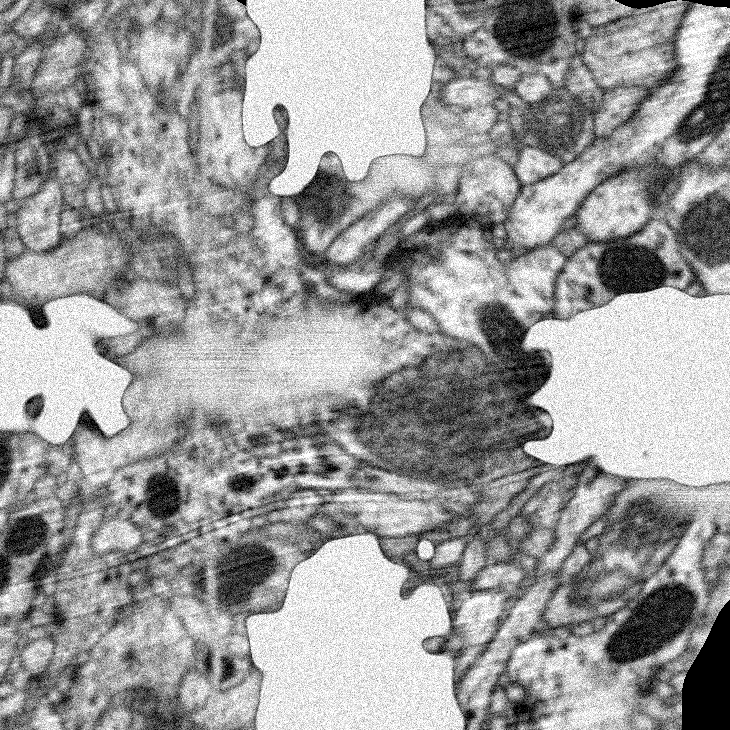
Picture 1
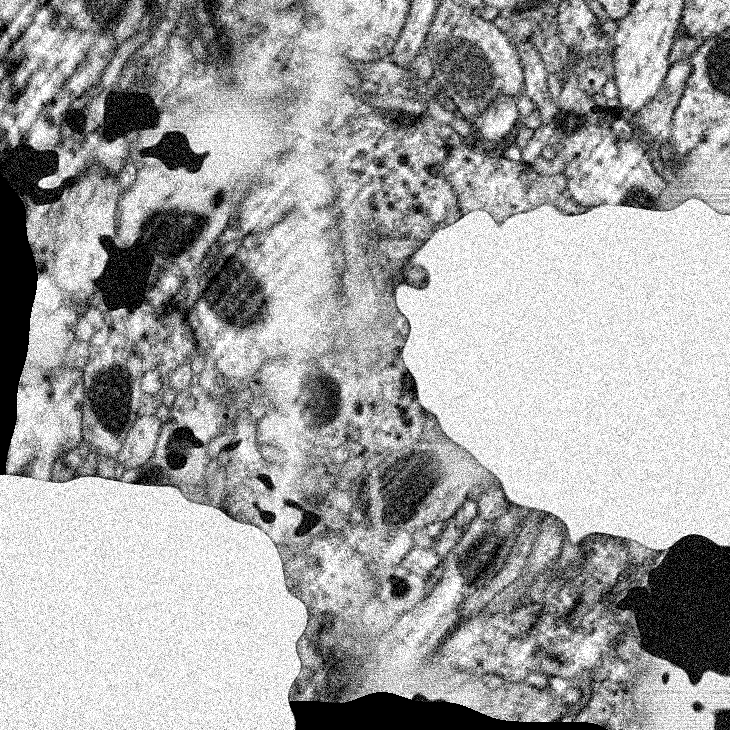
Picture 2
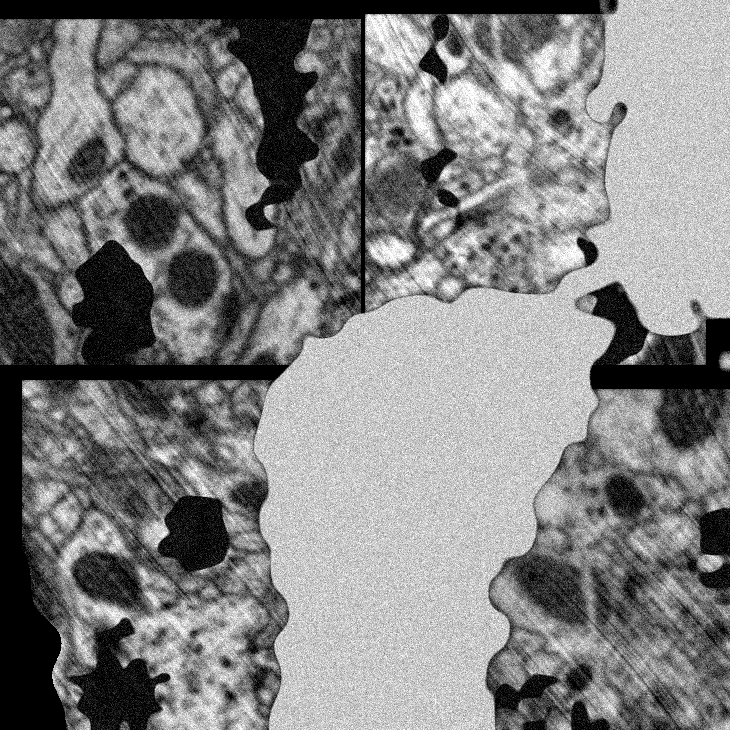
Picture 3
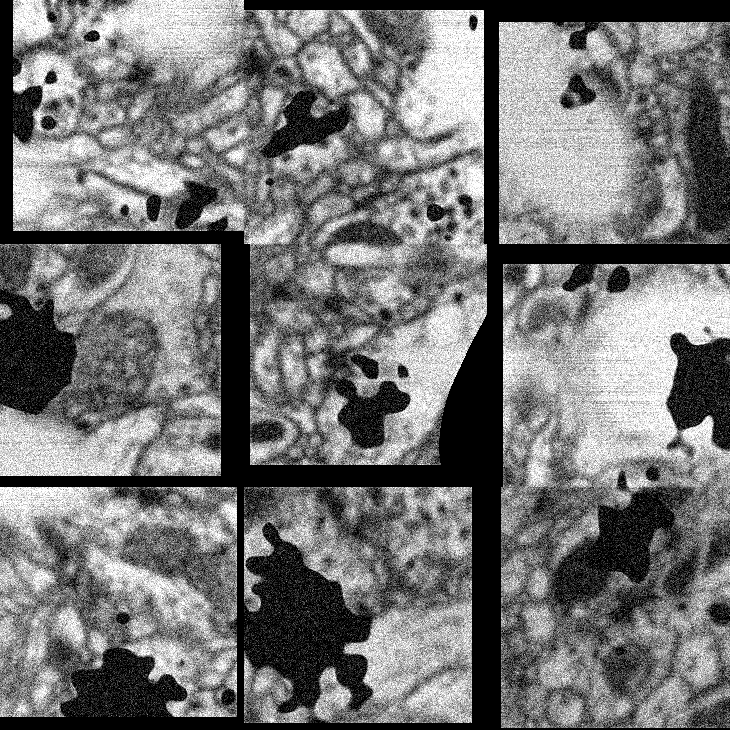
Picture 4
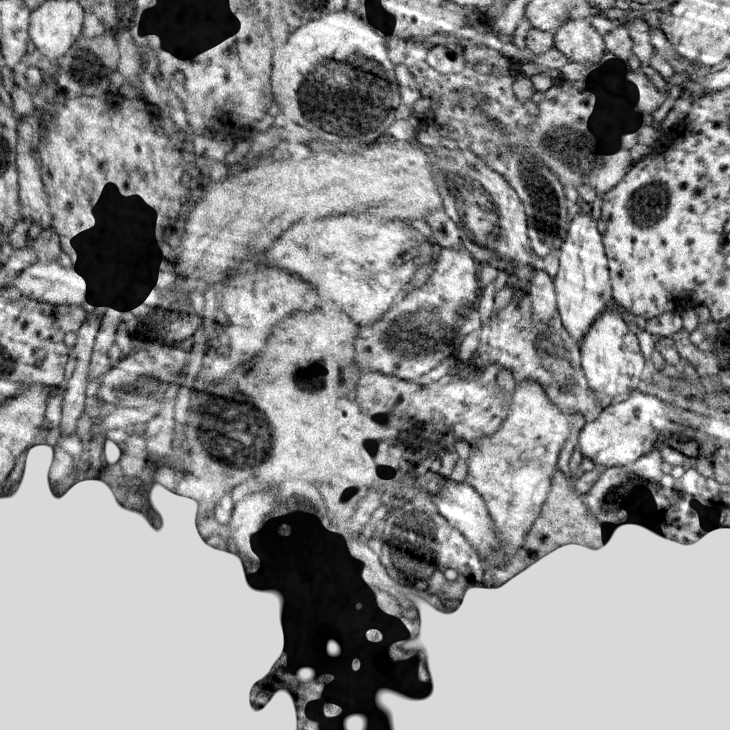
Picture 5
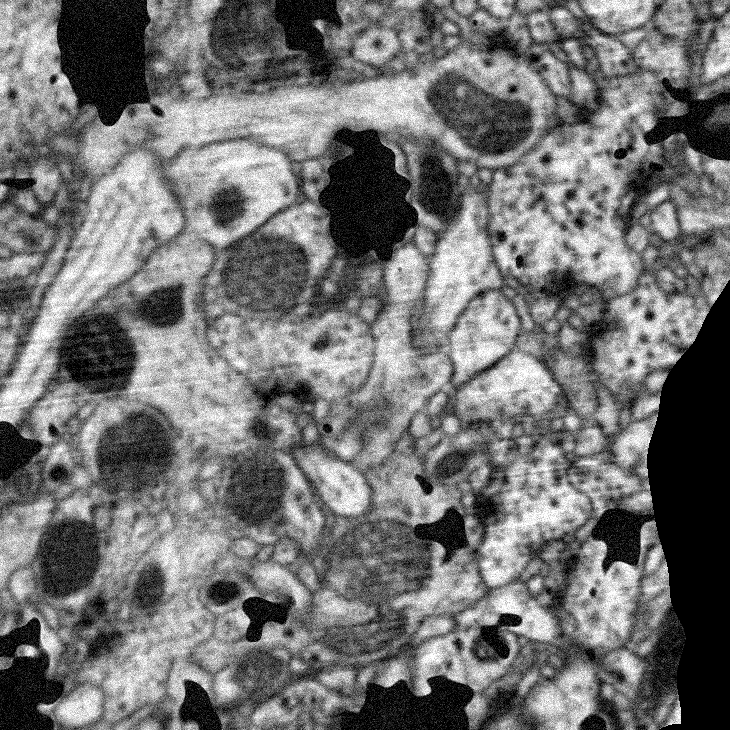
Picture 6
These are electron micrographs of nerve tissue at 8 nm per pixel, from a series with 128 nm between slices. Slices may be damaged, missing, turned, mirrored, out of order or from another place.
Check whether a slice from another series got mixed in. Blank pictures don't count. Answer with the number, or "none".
none

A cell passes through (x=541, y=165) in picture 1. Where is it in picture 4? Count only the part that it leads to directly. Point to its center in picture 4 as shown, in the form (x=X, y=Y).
(x=323, y=69)

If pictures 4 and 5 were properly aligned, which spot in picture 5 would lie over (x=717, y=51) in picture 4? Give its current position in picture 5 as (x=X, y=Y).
(x=466, y=25)

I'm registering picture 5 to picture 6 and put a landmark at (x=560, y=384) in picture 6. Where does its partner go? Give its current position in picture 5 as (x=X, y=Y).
(x=690, y=416)

